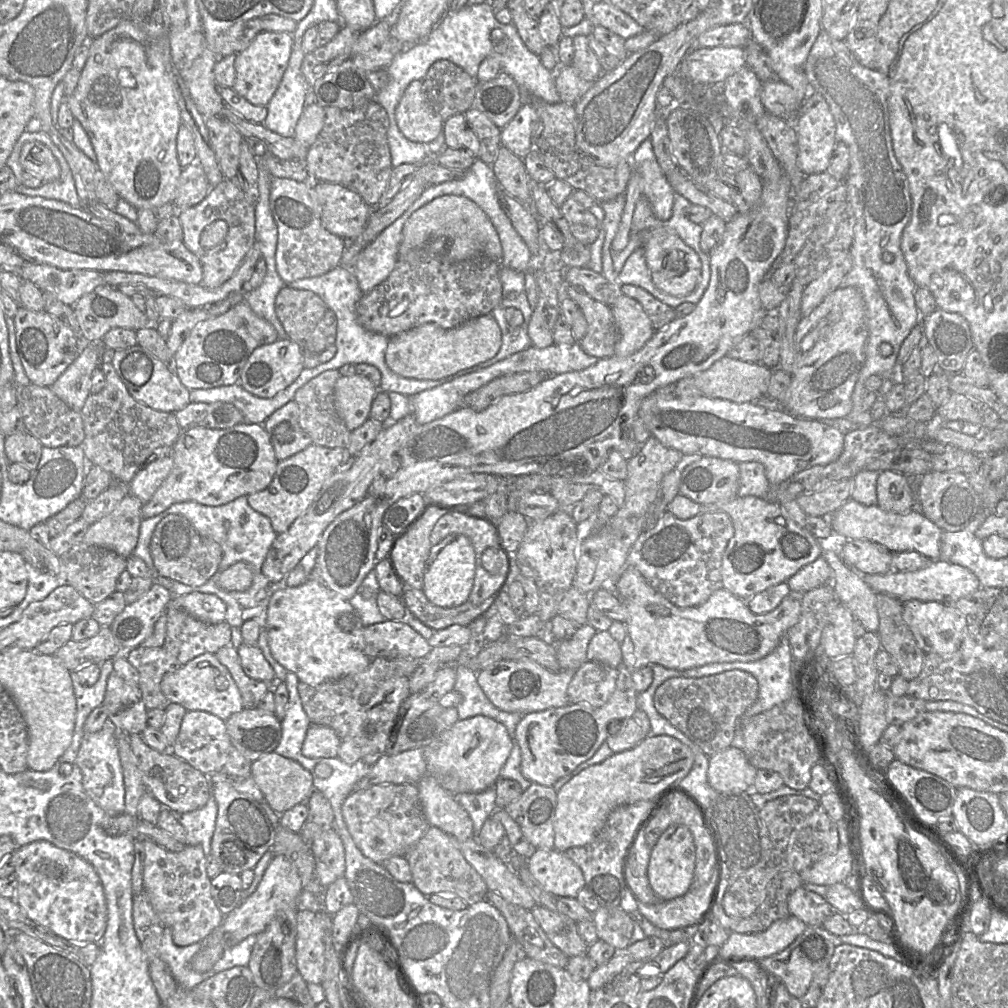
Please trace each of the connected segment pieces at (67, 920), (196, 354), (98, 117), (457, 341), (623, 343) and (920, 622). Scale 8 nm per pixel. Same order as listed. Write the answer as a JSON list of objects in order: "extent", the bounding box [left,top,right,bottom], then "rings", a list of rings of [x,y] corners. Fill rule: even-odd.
[{"extent":[10,840,107,942],"rings":[[[45,840],[17,847],[10,857],[17,879],[13,899],[30,919],[69,940],[101,942],[107,905],[101,880],[89,862]]]},{"extent":[172,302,279,390],"rings":[[[241,302],[222,315],[199,322],[174,353],[172,369],[182,384],[189,390],[237,384],[250,354],[256,348],[272,344],[277,340],[279,338],[274,326],[264,318],[256,315],[248,304]]]},{"extent":[65,19,183,210],"rings":[[[131,19],[89,40],[89,56],[78,85],[65,99],[74,118],[88,134],[96,163],[120,198],[137,210],[172,203],[182,167],[177,156],[177,134],[183,124],[169,70],[169,41],[151,40]]]},{"extent":[385,314,501,380],"rings":[[[490,314],[468,320],[453,329],[443,329],[434,323],[426,323],[417,328],[395,335],[389,339],[385,352],[387,366],[396,374],[417,380],[440,380],[458,371],[470,368],[493,358],[501,347],[501,330]]]},{"extent":[610,294,654,357],"rings":[[[621,294],[610,308],[618,330],[614,356],[628,357],[651,339],[654,329],[641,304],[630,297]]]},{"extent":[902,600,971,659],"rings":[[[909,600],[902,603],[903,619],[913,633],[917,645],[926,654],[936,653],[944,659],[950,659],[959,650],[971,617],[967,617],[948,604],[936,601]]]}]

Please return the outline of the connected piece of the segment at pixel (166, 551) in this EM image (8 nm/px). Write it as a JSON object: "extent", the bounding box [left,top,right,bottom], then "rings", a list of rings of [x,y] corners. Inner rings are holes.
{"extent":[150,514,223,586],"rings":[[[180,514],[165,516],[153,531],[150,553],[160,576],[189,585],[201,586],[218,572],[223,558],[221,546],[200,535],[187,518]]]}

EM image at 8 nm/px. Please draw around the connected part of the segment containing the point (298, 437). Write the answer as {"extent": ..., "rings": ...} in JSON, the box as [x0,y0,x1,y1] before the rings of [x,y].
{"extent":[263,399,313,461],"rings":[[[294,399],[269,416],[263,426],[269,434],[278,461],[313,444],[310,435],[300,424],[299,408]]]}

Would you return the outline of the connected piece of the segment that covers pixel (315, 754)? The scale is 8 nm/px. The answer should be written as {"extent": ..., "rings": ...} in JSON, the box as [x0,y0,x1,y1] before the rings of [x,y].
{"extent":[302,724,341,758],"rings":[[[311,724],[306,733],[302,753],[309,758],[334,758],[338,755],[340,743],[341,739],[330,727]]]}

